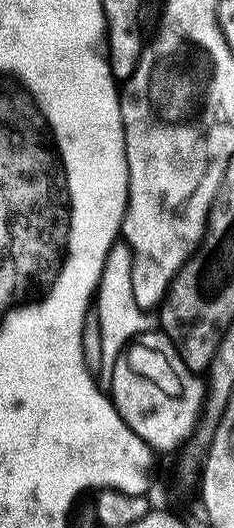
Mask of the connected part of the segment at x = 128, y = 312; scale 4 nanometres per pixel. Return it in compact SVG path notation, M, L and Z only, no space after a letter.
M117 240L106 256L100 285L96 287L94 295L94 312L98 316L98 324L102 328L102 368L98 375L98 382L101 387L108 388L112 384L116 358L124 351L125 346L139 334L157 329L158 326L157 315L138 308L138 300L134 300L132 253L128 243L123 240Z

